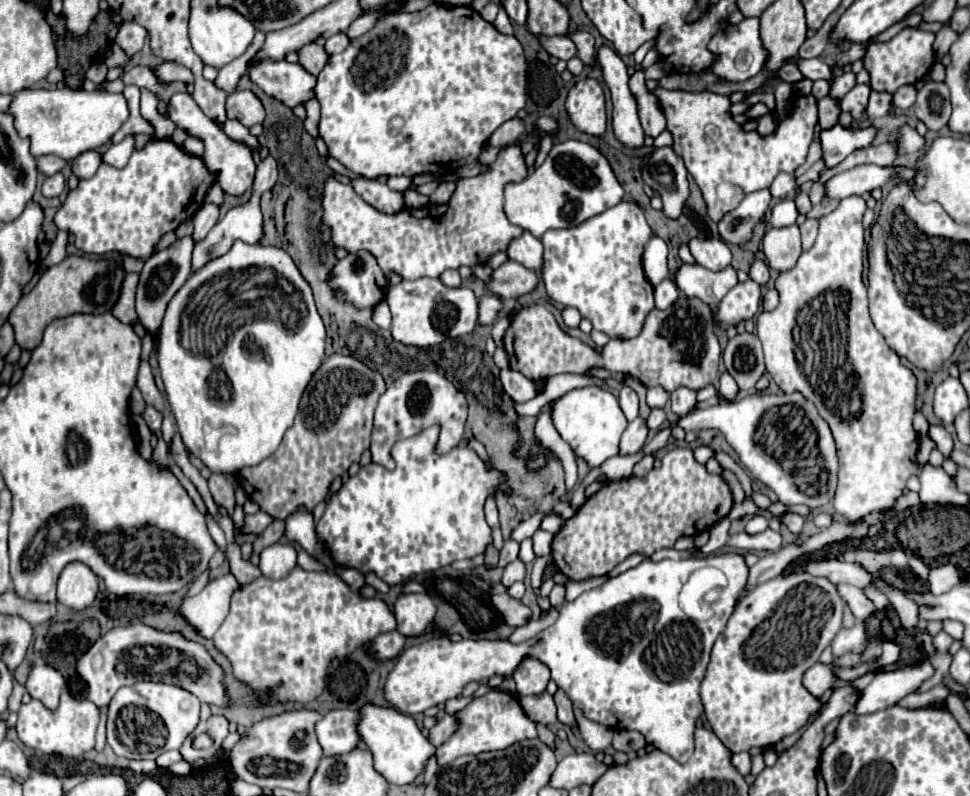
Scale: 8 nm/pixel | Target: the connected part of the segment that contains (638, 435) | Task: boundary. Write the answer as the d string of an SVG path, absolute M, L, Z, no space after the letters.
M635 418L635 422L631 422L627 426L627 430L623 432L623 438L621 438L621 444L619 444L619 454L627 456L627 454L637 454L645 440L647 440L647 426L645 426L645 420L643 418Z

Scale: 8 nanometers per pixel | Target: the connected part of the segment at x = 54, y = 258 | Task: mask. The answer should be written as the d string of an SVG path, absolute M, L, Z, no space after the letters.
M59 230L55 241L51 244L51 249L44 259L41 260L41 264L44 266L53 266L61 262L66 256L66 247L68 244L69 234L63 230Z

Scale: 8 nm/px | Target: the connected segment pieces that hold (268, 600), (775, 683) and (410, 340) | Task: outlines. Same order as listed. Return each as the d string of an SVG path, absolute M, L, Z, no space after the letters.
M297 566L289 576L281 580L261 576L247 586L239 586L231 600L231 612L215 632L213 642L229 658L235 676L243 682L249 682L255 690L273 688L281 702L309 702L323 692L327 662L331 658L345 658L351 654L351 650L395 628L395 614L383 600L355 594L339 576L327 572L307 572Z
M801 570L781 574L773 580L767 580L751 588L745 596L739 598L727 628L719 634L707 674L701 682L701 700L705 706L705 716L717 734L717 738L731 750L741 752L753 746L769 748L785 736L799 732L813 714L821 714L827 704L821 698L807 692L801 684L803 672L813 666L821 650L825 650L833 638L843 628L843 600L837 594L835 584L827 578L817 578Z
M437 278L403 280L389 288L387 304L393 314L391 336L405 346L435 346L447 338L467 336L477 328L479 320L479 298L471 288L447 288Z

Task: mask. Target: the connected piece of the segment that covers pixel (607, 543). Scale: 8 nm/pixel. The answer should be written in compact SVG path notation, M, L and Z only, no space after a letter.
M673 448L669 450L659 468L653 468L643 478L623 478L617 482L607 482L595 496L587 498L587 502L569 518L563 528L553 538L553 560L569 580L585 580L591 576L609 574L619 562L623 562L631 554L651 556L659 550L673 548L675 540L681 536L695 536L705 528L711 528L717 520L727 516L731 510L733 496L729 486L719 474L709 474L703 464L693 458L691 448Z

